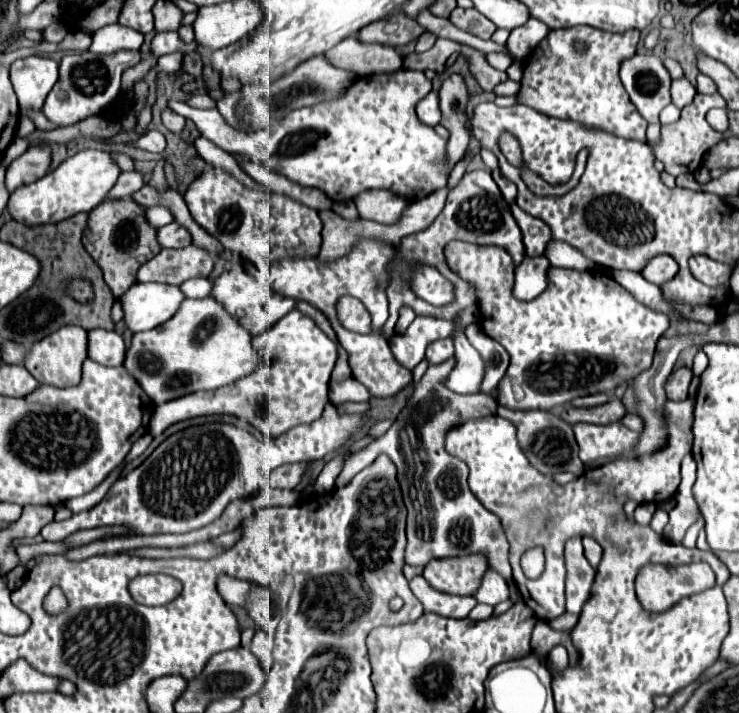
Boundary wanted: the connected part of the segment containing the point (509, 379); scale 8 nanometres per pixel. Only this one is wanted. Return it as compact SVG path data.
M452 240L448 242L448 246L444 248L444 256L446 256L446 264L452 272L456 272L462 280L466 280L468 284L476 286L476 298L478 298L478 308L480 308L480 326L482 330L494 338L496 342L500 342L508 354L510 354L510 366L504 374L504 378L498 382L498 404L500 406L506 406L506 408L512 408L512 410L532 410L532 408L538 408L538 410L550 410L554 406L562 406L578 396L588 396L588 394L598 394L598 392L612 392L620 382L630 382L636 374L640 374L642 370L650 368L652 364L652 356L654 356L654 348L656 348L656 342L658 338L664 334L664 330L668 328L670 324L670 318L660 314L660 312L654 312L650 308L646 308L644 304L636 302L634 296L630 292L626 292L620 284L616 284L608 274L604 272L598 272L598 270L568 270L568 268L548 268L548 286L546 290L536 298L536 300L530 300L530 302L522 302L522 300L516 300L514 294L512 294L512 288L514 288L514 260L512 256L502 248L502 246L480 246L480 244L470 244L470 242L462 242L462 240Z

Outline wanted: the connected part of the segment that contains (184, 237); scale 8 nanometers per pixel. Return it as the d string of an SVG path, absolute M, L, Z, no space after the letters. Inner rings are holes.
M172 222L158 230L158 244L162 248L186 248L192 244L192 236L184 226Z

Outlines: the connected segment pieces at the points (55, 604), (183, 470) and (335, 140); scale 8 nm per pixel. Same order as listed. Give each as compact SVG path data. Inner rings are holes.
M52 586L52 590L50 590L50 594L48 594L48 606L50 608L46 608L50 614L58 614L60 610L64 610L62 606L64 606L64 594L62 594L62 590L58 588L58 586Z
M328 404L324 414L310 422L310 424L300 424L286 434L278 436L276 440L264 438L256 440L250 432L236 428L232 424L206 424L206 426L192 426L186 428L184 432L178 432L170 438L166 438L154 452L144 460L136 470L128 472L126 476L118 478L118 482L110 488L110 492L104 496L100 504L94 508L72 514L68 520L62 522L50 522L42 528L40 534L44 534L44 540L56 542L64 540L70 534L86 528L96 528L96 526L128 526L136 534L184 534L190 530L198 530L202 526L208 526L214 522L228 502L236 498L246 498L248 490L260 490L264 484L268 484L270 472L282 464L296 464L296 462L308 462L308 460L318 460L324 456L330 456L334 450L344 448L344 442L358 430L358 426L364 422L362 414L338 414L334 404Z
M398 70L394 74L374 74L374 76L362 76L356 78L348 90L334 100L326 100L314 106L306 106L300 110L292 110L286 118L280 120L276 132L272 128L264 128L258 132L238 132L232 130L224 118L218 114L216 108L212 110L198 110L188 106L186 102L168 100L168 106L192 120L200 134L214 144L222 146L224 150L230 150L232 154L244 154L252 162L264 164L270 170L278 170L278 174L286 176L288 180L322 190L330 200L334 202L350 202L364 190L390 190L406 200L420 200L440 188L448 182L448 168L442 166L442 158L446 156L446 140L440 138L434 128L428 128L416 118L416 104L432 90L430 80L424 76L424 72L414 70Z

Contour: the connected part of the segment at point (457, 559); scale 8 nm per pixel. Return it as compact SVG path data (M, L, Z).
M468 554L432 560L424 566L422 576L438 592L456 596L474 596L476 590L480 588L486 570L488 560L484 554Z

